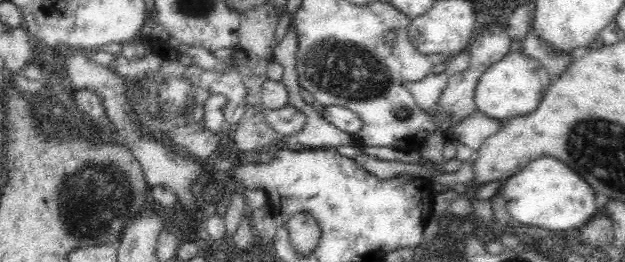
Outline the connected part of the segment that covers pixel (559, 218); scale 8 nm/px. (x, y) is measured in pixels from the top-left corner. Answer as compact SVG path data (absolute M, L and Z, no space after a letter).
M544 156L532 160L512 174L501 187L500 196L504 206L514 220L528 226L538 226L548 230L570 230L583 226L598 212L594 190L580 174L568 168L564 162Z

